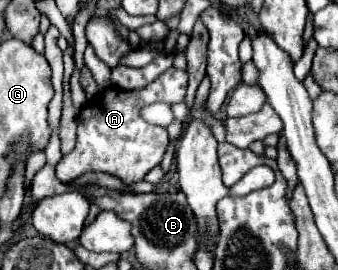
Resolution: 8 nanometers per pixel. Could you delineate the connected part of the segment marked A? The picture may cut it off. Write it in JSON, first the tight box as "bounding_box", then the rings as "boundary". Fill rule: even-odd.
{"bounding_box":[56,68,188,184],"boundary":[[[172,68],[160,74],[142,90],[116,90],[108,88],[102,94],[94,96],[78,116],[78,142],[70,154],[64,154],[56,166],[56,176],[60,182],[68,184],[86,172],[106,172],[120,178],[124,184],[134,184],[158,166],[164,158],[168,146],[166,128],[148,124],[140,118],[140,106],[152,102],[182,102],[186,94],[188,76],[184,70]]]}

